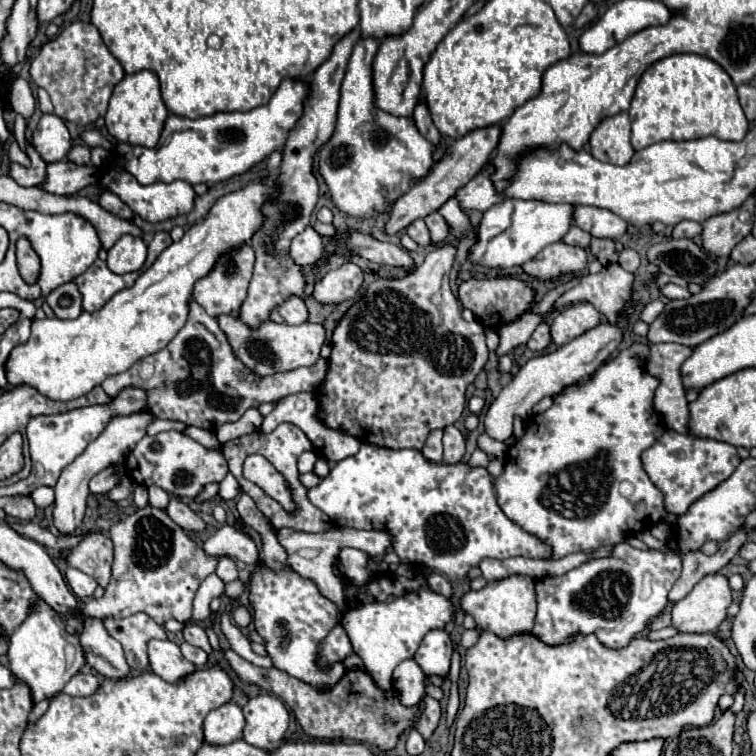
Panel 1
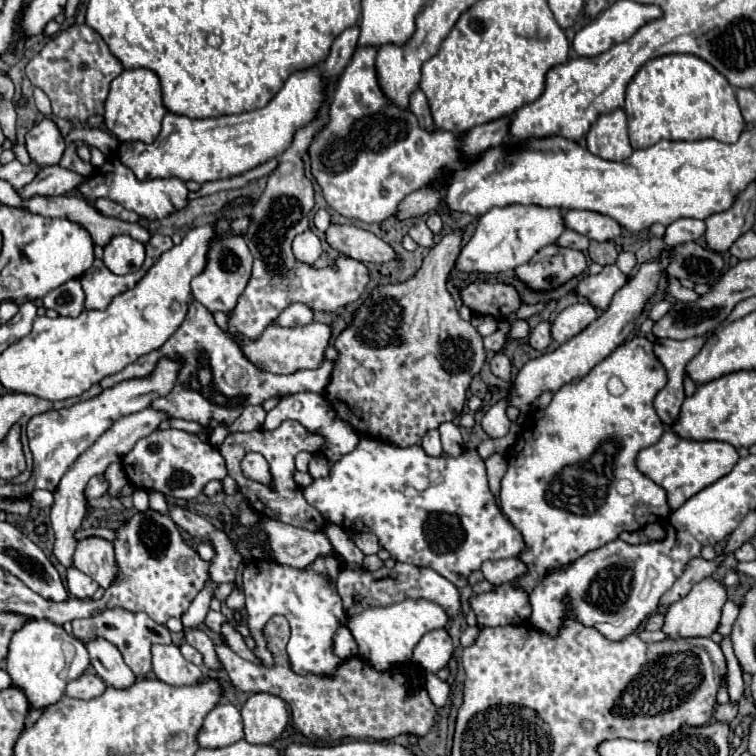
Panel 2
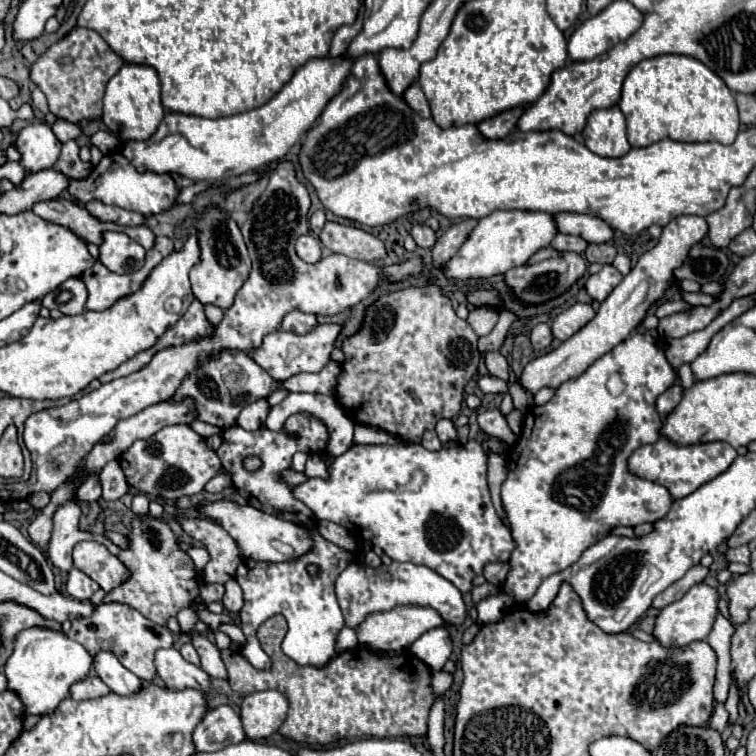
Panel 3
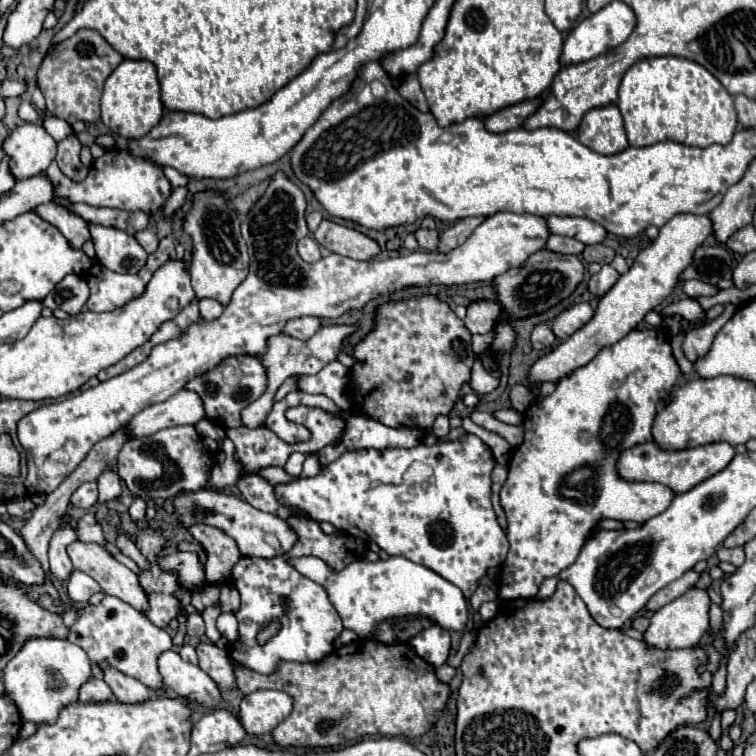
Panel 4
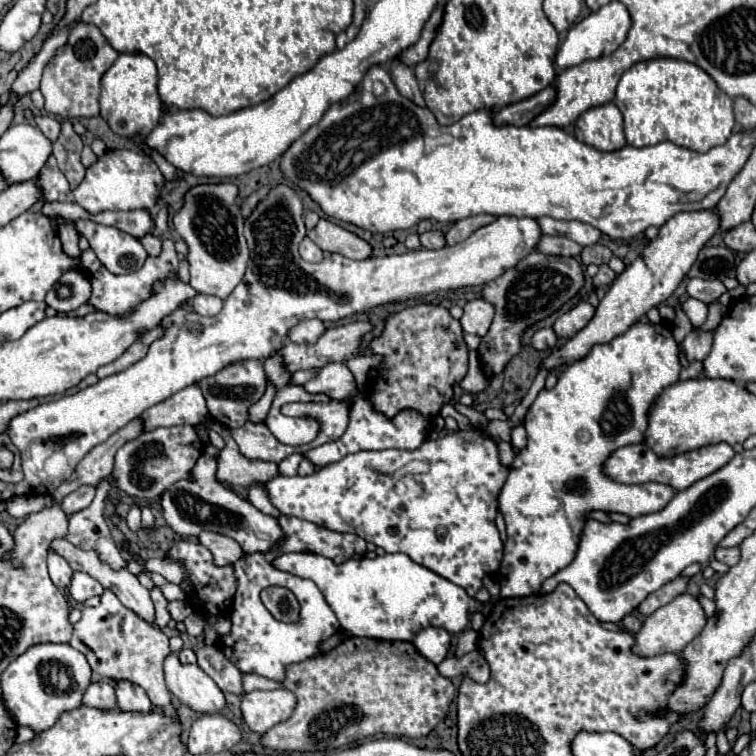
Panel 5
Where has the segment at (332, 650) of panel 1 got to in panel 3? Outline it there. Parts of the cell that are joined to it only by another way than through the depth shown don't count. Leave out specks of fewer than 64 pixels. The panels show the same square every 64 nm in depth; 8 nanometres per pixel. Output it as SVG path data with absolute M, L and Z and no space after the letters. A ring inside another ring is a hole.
M342 628L338 638L336 638L336 652L342 654L346 650L354 650L358 646L358 638L356 638L356 632L352 628Z

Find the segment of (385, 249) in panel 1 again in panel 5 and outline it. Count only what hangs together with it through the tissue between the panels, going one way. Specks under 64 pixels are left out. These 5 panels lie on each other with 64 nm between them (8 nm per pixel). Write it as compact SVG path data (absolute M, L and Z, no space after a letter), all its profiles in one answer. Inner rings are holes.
M320 220L316 228L308 232L308 238L316 242L322 250L336 252L352 260L364 260L372 256L372 246L366 240L330 220Z

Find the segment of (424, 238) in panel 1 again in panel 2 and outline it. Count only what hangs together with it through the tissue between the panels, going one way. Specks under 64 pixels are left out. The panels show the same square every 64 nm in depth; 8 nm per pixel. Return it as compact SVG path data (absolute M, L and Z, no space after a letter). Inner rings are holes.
M418 220L418 222L408 230L408 236L410 236L418 246L424 246L424 248L432 248L432 246L434 246L434 234L428 230L428 226L426 226L424 220Z

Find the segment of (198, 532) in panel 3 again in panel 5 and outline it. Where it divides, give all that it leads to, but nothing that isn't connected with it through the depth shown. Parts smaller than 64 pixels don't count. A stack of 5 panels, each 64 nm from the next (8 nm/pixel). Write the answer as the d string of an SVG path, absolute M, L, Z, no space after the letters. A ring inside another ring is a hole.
M202 530L198 534L198 540L202 546L206 546L212 556L214 556L214 564L216 566L228 566L234 564L238 558L242 558L242 548L238 546L238 542L234 542L232 538L220 534L220 532L208 532Z

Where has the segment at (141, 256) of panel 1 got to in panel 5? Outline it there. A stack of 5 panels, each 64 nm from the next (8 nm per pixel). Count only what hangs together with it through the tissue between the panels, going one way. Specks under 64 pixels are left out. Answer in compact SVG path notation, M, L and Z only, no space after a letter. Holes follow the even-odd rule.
M78 220L78 230L88 238L90 248L96 248L98 260L112 274L132 274L140 270L148 258L140 240L112 226L102 226L96 222Z

